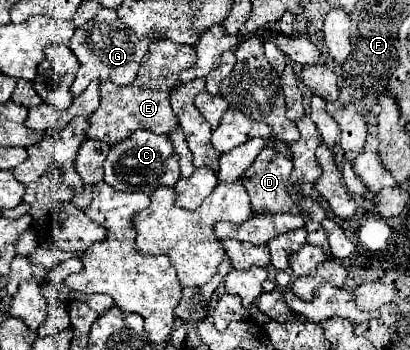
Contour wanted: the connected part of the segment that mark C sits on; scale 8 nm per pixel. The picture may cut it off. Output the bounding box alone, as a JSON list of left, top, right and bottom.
[105,130,179,194]

